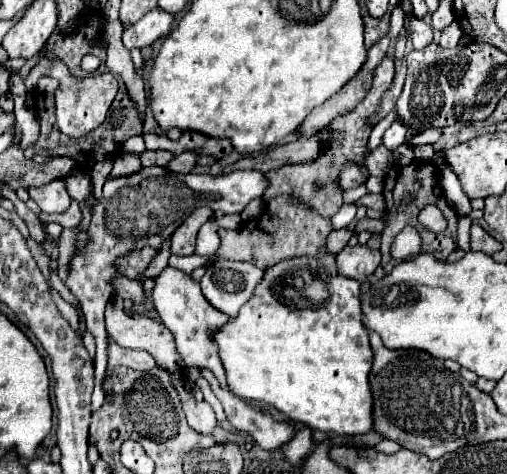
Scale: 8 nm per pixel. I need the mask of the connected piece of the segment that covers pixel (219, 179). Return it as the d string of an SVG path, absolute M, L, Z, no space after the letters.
M142 167L138 173L114 177L104 183L102 197L96 201L92 211L92 223L88 227L88 243L80 247L70 261L70 275L66 287L80 301L86 329L96 341L94 390L91 396L91 412L97 411L104 403L104 373L108 363L108 333L104 327L104 307L114 293L112 279L122 277L116 259L130 255L130 251L140 251L140 247L160 247L164 239L184 223L184 219L196 207L212 207L212 211L242 213L250 199L262 197L266 189L266 179L260 171L232 171L222 175L208 173L174 173L166 167Z

